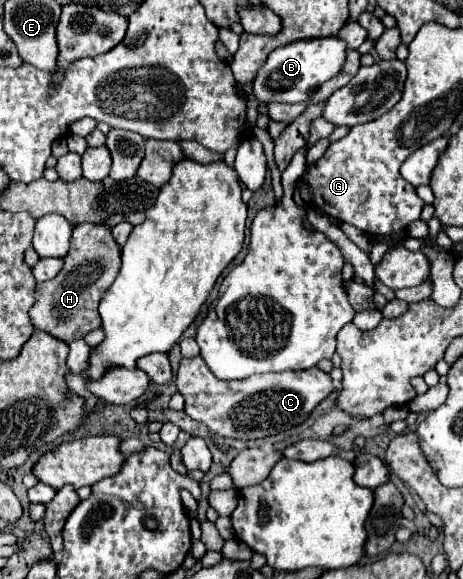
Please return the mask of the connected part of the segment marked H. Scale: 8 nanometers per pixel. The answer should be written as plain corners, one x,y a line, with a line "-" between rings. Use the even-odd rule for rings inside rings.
96,223
76,225
62,271
54,279
36,285
36,303
30,309
32,325
58,339
64,339
66,343
72,339
82,339
88,331
100,327
100,295
104,295
106,287
114,283
118,269
120,247
112,237
110,227

